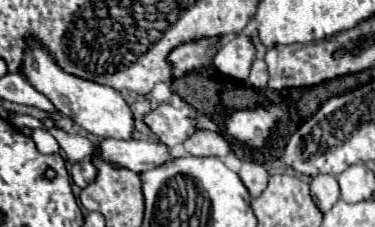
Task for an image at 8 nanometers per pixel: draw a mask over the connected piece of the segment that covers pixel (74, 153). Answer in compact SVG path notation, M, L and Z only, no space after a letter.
M56 128L46 129L52 132L52 136L58 140L60 148L66 152L68 160L72 160L72 162L80 162L82 158L86 158L90 154L100 154L100 148L94 142L90 142L88 138L84 138L84 136L68 134L68 132L56 130Z

